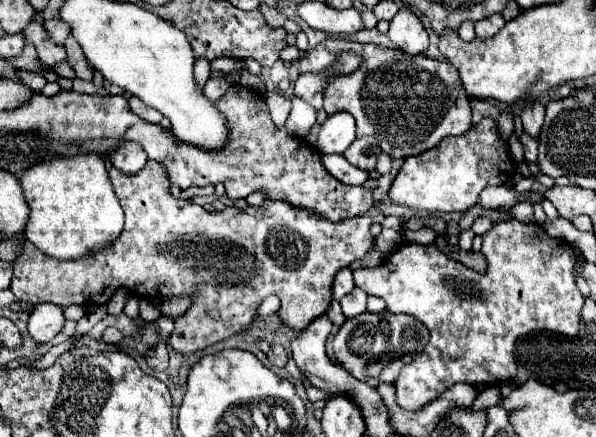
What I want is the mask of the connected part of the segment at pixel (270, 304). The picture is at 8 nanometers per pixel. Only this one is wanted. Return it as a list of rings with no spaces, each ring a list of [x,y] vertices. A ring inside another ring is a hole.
[[[268,297],[268,299],[264,299],[262,305],[258,307],[258,317],[260,317],[262,321],[266,321],[266,317],[270,317],[278,307],[280,307],[280,301],[274,299],[274,297]]]

